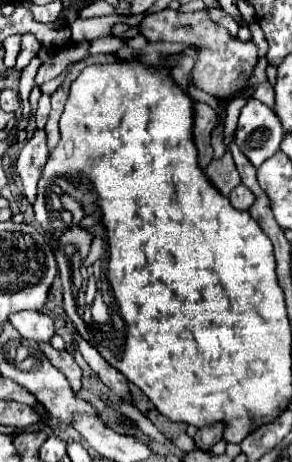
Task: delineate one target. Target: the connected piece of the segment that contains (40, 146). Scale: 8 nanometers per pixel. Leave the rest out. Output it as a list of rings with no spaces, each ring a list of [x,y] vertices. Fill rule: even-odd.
[[[35,130],[31,140],[23,146],[19,160],[17,160],[17,172],[25,186],[25,196],[29,202],[35,200],[37,194],[37,180],[41,178],[41,166],[47,160],[47,134],[45,130]]]

